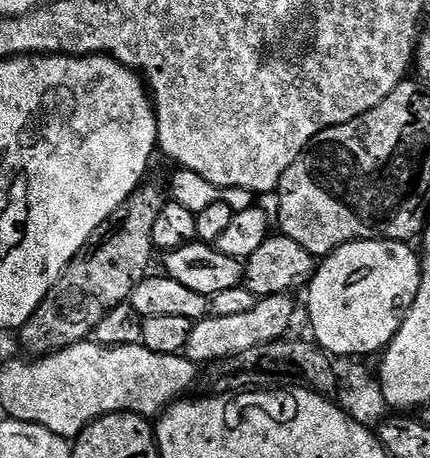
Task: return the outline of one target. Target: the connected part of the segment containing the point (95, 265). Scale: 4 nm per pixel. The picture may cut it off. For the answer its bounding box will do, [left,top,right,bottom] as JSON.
[17,186,165,356]

